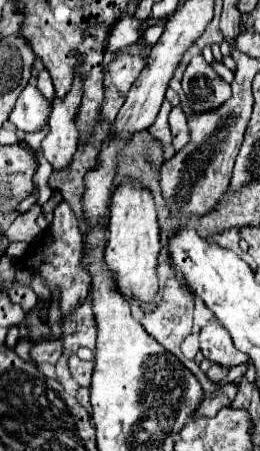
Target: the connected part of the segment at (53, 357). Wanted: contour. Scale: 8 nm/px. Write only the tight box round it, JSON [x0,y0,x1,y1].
[30,339,64,365]

